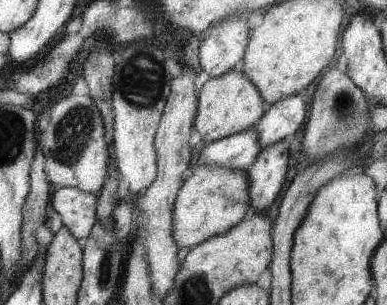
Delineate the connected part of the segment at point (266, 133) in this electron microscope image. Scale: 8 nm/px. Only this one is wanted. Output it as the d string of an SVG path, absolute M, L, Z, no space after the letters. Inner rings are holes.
M300 94L291 95L290 99L282 99L280 103L271 105L270 111L266 111L256 128L262 149L286 141L286 135L294 135L304 125L306 115L308 103Z

